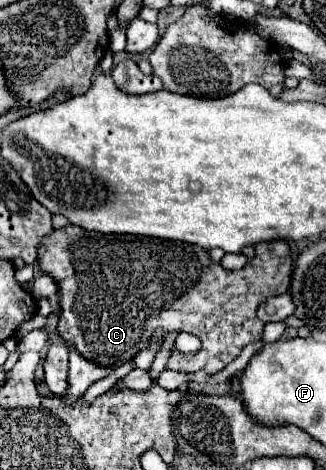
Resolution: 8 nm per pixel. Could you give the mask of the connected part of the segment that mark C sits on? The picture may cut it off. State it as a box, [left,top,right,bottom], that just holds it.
[39,226,291,374]

